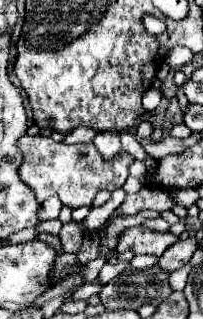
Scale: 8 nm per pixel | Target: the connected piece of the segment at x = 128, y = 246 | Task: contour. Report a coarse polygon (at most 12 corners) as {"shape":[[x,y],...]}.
{"shape":[[145,227],[119,235],[117,253],[161,255],[179,237]]}

